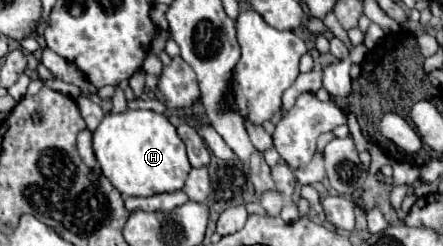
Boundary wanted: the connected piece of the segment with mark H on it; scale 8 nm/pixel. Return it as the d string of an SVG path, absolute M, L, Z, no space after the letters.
M128 109L118 115L108 113L94 131L92 143L102 175L108 177L124 197L150 197L180 191L192 169L176 127L162 113L146 109Z

